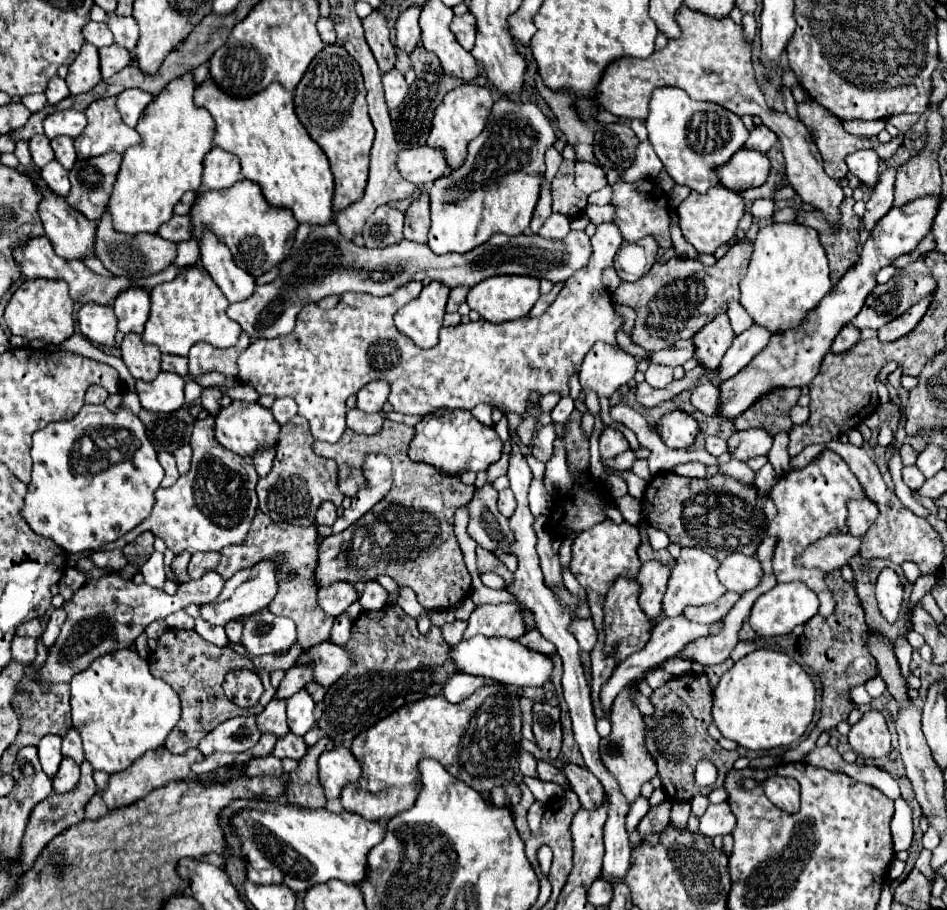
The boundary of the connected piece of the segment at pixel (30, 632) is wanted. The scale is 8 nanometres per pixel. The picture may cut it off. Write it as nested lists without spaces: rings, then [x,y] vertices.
[[[32,619],[24,625],[20,625],[20,629],[16,631],[18,635],[28,635],[28,637],[40,637],[42,635],[42,625],[40,625],[40,619]]]

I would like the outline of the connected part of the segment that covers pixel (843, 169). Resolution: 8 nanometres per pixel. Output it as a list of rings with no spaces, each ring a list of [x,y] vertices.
[[[802,101],[802,103],[796,103],[796,109],[798,109],[798,119],[814,133],[814,143],[822,155],[822,161],[824,161],[824,171],[826,175],[830,175],[832,179],[844,179],[848,173],[848,167],[846,166],[846,157],[858,149],[874,149],[878,153],[880,159],[890,159],[892,153],[896,153],[896,149],[900,147],[900,141],[902,141],[902,135],[900,137],[894,137],[890,143],[880,143],[876,137],[856,137],[856,135],[850,135],[842,129],[842,121],[838,117],[832,117],[832,113],[824,111],[820,105],[816,105],[814,101]]]

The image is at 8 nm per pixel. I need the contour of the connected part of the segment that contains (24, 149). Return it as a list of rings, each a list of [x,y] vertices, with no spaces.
[[[18,141],[16,143],[16,151],[14,151],[14,155],[18,157],[18,161],[22,163],[22,165],[30,165],[32,163],[32,159],[30,159],[30,151],[28,151],[28,141]]]

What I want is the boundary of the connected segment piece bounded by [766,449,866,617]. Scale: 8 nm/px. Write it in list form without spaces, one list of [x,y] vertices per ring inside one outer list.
[[[824,449],[820,459],[812,461],[804,469],[786,473],[778,479],[774,489],[770,491],[770,497],[774,499],[778,507],[778,515],[770,521],[766,535],[776,535],[778,543],[774,549],[774,573],[778,581],[804,581],[820,599],[820,615],[828,617],[836,605],[832,593],[828,593],[828,587],[824,585],[824,575],[818,569],[804,569],[796,567],[794,559],[814,541],[822,539],[836,527],[846,527],[846,501],[848,499],[864,499],[864,491],[860,489],[860,483],[856,477],[852,477],[852,471],[848,469],[846,461],[836,455],[834,451]]]

